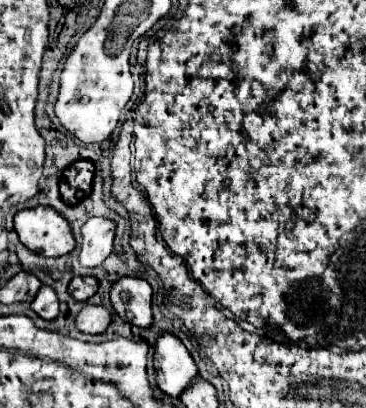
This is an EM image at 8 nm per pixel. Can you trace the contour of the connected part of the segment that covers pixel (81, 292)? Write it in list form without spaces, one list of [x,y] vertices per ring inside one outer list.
[[[77,276],[69,282],[69,294],[79,300],[79,302],[85,302],[89,300],[95,292],[97,292],[97,278],[93,276]]]

